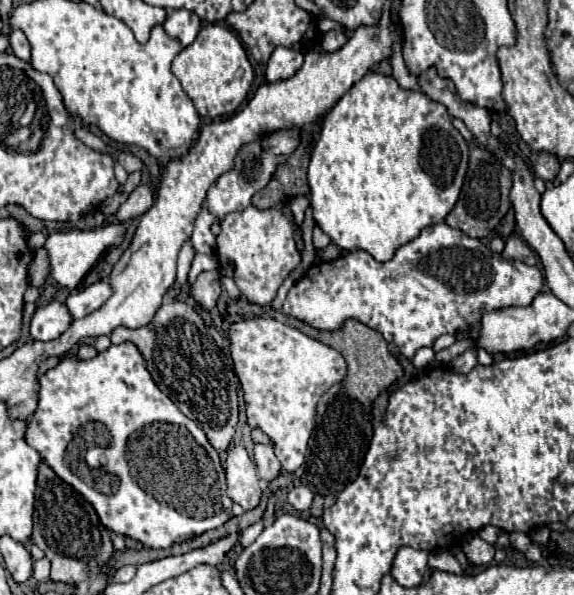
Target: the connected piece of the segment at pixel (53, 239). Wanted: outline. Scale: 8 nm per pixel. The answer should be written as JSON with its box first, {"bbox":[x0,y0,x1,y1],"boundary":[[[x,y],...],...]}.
{"bbox":[45,224,125,288],"boundary":[[[105,224],[93,230],[67,230],[67,232],[49,234],[45,248],[49,250],[49,258],[51,258],[51,276],[65,288],[77,288],[83,276],[99,260],[103,250],[119,246],[123,242],[123,236],[125,236],[125,224]]]}

